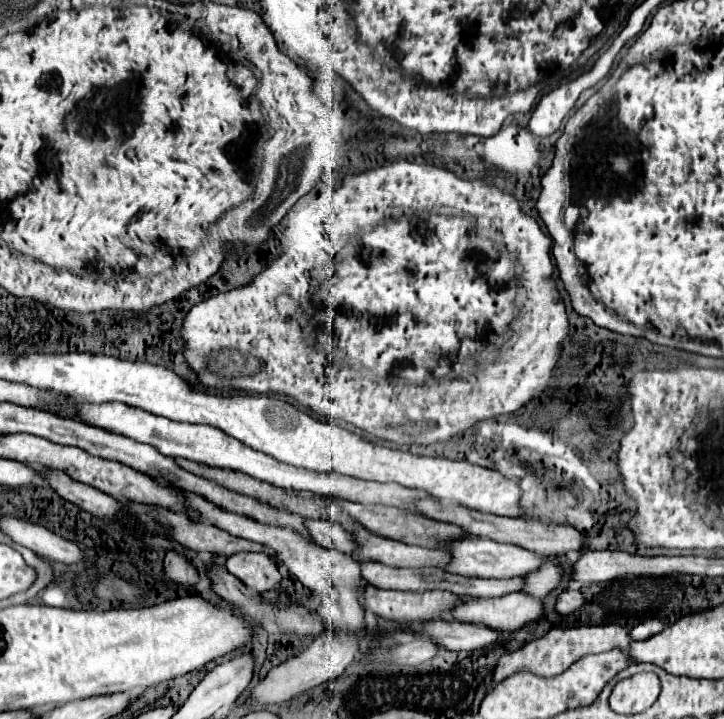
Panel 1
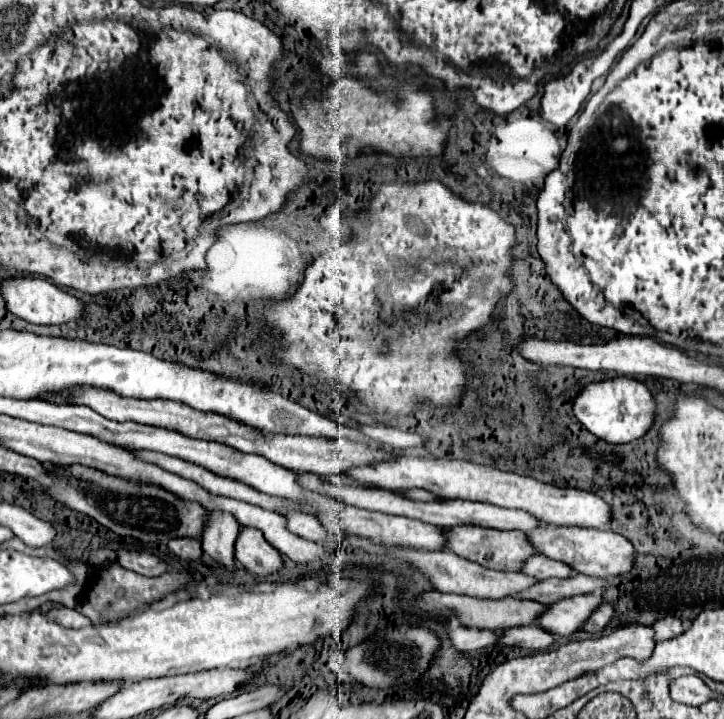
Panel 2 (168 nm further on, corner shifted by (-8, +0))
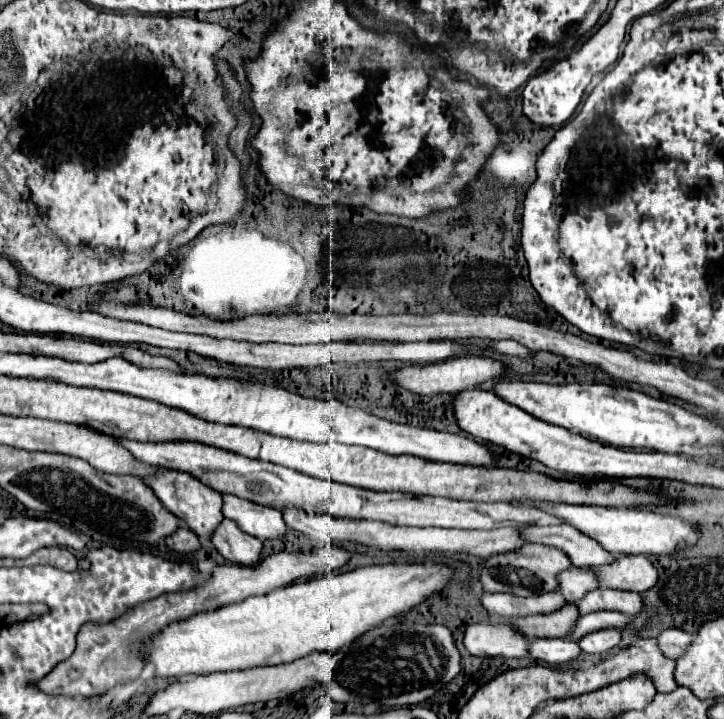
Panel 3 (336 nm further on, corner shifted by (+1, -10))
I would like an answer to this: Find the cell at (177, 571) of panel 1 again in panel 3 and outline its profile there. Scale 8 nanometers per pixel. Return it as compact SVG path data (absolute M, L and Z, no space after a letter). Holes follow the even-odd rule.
M179 526L177 532L173 532L171 536L167 536L167 546L179 554L189 554L189 552L195 552L199 550L199 538L193 536L193 532L185 526Z

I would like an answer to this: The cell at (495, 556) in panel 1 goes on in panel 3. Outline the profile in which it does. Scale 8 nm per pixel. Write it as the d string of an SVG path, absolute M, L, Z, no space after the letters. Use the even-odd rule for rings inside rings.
M587 568L565 570L557 576L557 580L559 580L559 592L565 596L567 602L581 600L585 592L593 592L599 588L599 578L595 570L587 570Z

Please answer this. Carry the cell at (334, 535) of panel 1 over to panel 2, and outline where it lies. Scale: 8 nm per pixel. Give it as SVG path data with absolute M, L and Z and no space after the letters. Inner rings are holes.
M290 512L286 518L288 518L290 532L294 532L306 540L312 540L312 542L328 540L328 534L326 534L326 530L322 530L322 524L318 522L318 518L310 516L310 514L302 514L302 512Z

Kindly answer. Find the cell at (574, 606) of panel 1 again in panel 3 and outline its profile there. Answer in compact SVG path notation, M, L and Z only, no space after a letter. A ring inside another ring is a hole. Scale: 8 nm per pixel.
M607 628L607 630L599 630L583 636L579 640L579 646L587 654L603 654L613 650L619 642L621 642L621 632L615 628Z

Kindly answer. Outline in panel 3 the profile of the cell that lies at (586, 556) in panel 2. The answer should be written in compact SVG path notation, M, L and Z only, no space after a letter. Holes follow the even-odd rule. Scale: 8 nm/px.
M621 556L617 562L595 568L601 584L617 590L647 592L659 582L657 568L645 556Z

